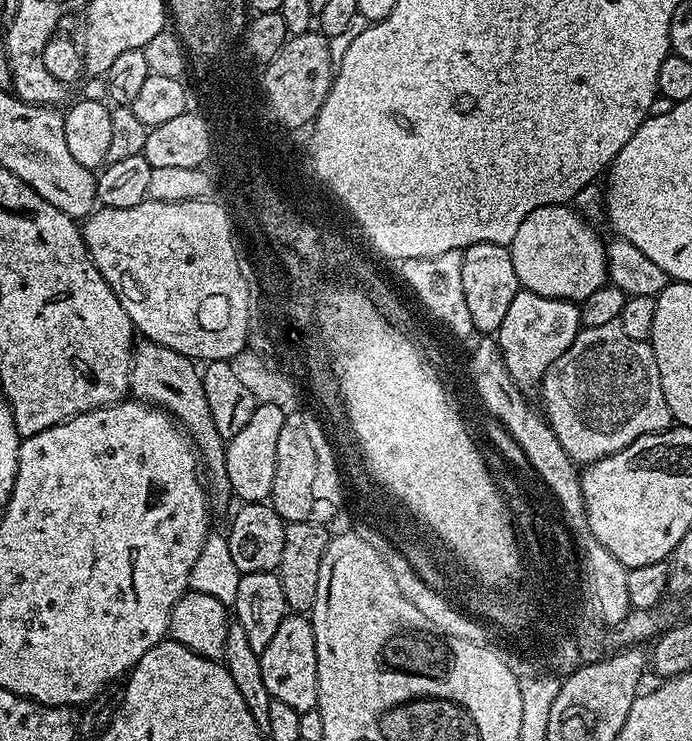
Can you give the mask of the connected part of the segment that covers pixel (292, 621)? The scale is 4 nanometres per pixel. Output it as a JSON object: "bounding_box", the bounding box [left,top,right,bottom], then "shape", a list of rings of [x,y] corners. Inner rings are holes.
{"bounding_box":[260,614,318,713],"shape":[[[289,614],[284,617],[282,626],[274,634],[274,639],[266,650],[260,653],[260,665],[262,666],[262,682],[266,682],[266,690],[272,699],[278,702],[286,702],[286,706],[294,706],[294,710],[300,713],[309,712],[318,705],[318,666],[316,665],[316,639],[312,629],[312,621],[304,614]]]}

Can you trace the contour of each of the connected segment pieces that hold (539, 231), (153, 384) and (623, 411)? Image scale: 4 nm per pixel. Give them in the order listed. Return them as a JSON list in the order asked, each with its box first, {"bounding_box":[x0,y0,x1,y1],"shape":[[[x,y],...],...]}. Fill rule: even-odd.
[{"bounding_box":[510,204,608,302],"shape":[[[551,204],[534,210],[518,226],[510,251],[521,289],[546,298],[579,302],[604,287],[608,280],[605,241],[600,241],[584,225],[583,218],[575,216],[570,209],[563,204]]]},{"bounding_box":[130,340,233,508],"shape":[[[153,340],[137,343],[132,357],[130,392],[135,399],[151,407],[161,408],[163,412],[168,413],[173,420],[182,425],[183,431],[190,437],[202,461],[202,468],[206,473],[206,484],[210,489],[211,503],[215,507],[216,504],[220,508],[226,507],[228,500],[233,499],[232,487],[226,474],[226,458],[224,457],[226,441],[218,434],[218,430],[214,430],[214,418],[210,418],[204,378],[197,361],[191,360],[189,356],[178,354],[178,350],[170,350],[170,346],[155,344]]]},{"bounding_box":[538,322,674,466],"shape":[[[606,322],[606,326],[593,328],[581,327],[570,350],[563,352],[546,370],[538,391],[544,399],[542,412],[548,425],[554,430],[562,450],[566,450],[569,458],[580,466],[621,452],[646,434],[667,432],[674,424],[670,406],[666,406],[666,394],[662,394],[662,378],[658,378],[658,362],[654,362],[651,343],[629,338],[618,322]]]}]

